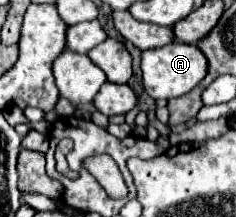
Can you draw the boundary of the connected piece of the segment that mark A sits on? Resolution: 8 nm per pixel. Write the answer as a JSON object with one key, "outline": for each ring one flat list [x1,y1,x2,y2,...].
{"outline":[[170,42,162,48,152,48,142,52,142,86,154,98,178,98,188,94,206,76,206,58,194,44]]}

